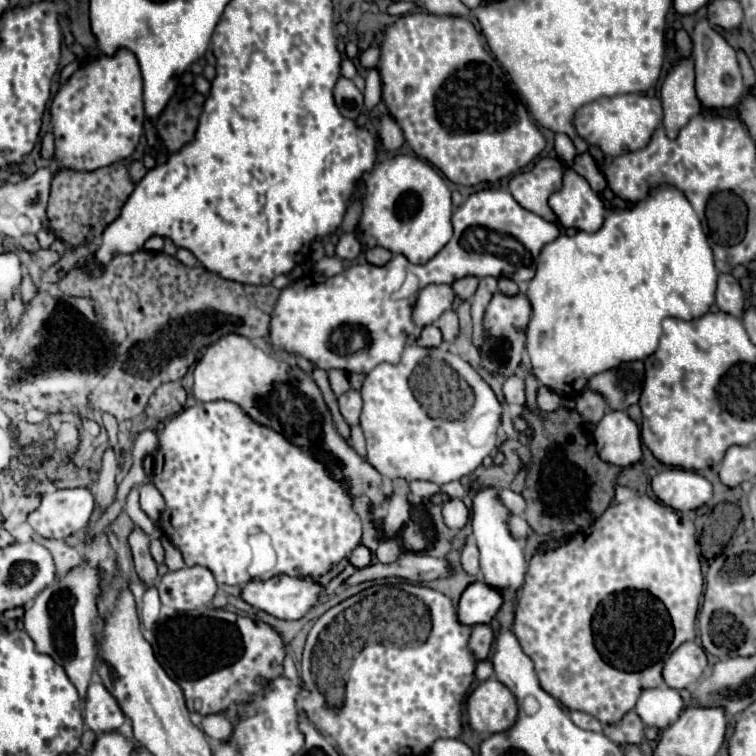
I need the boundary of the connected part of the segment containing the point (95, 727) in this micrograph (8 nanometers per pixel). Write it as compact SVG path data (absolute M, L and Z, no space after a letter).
M91 684L85 700L85 724L95 734L117 732L125 722L117 700L103 684Z

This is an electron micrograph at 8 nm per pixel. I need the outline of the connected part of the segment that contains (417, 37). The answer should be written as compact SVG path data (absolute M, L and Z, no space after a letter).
M435 14L401 16L385 32L379 74L383 82L383 102L391 118L401 126L407 144L419 158L431 162L455 184L475 186L513 176L517 168L525 168L539 158L545 148L545 138L529 116L515 84L511 84L499 62L483 48L481 34L467 18Z

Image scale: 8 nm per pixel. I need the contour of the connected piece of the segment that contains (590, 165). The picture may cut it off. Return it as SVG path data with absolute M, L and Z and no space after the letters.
M577 154L577 158L573 160L573 170L579 172L579 176L583 176L595 192L601 192L607 184L603 180L603 174L597 170L597 166L589 154Z

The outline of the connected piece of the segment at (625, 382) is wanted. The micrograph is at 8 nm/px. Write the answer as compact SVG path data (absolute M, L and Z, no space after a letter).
M627 362L619 368L611 368L607 372L601 372L599 376L593 376L589 380L589 388L603 392L603 398L607 400L611 410L627 410L631 404L637 404L643 390L643 380L643 362Z

